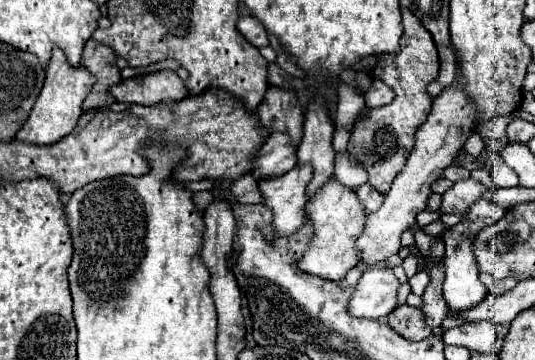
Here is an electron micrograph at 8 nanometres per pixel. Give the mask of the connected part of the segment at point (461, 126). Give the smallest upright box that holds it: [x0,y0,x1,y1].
[357,77,475,265]

